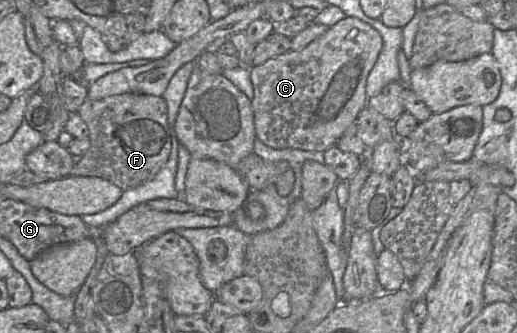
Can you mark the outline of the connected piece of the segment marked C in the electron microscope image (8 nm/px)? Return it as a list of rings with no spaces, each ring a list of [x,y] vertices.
[[[346,16],[303,49],[250,67],[256,138],[273,149],[324,152],[335,145],[368,104],[366,82],[382,46],[376,29]]]

